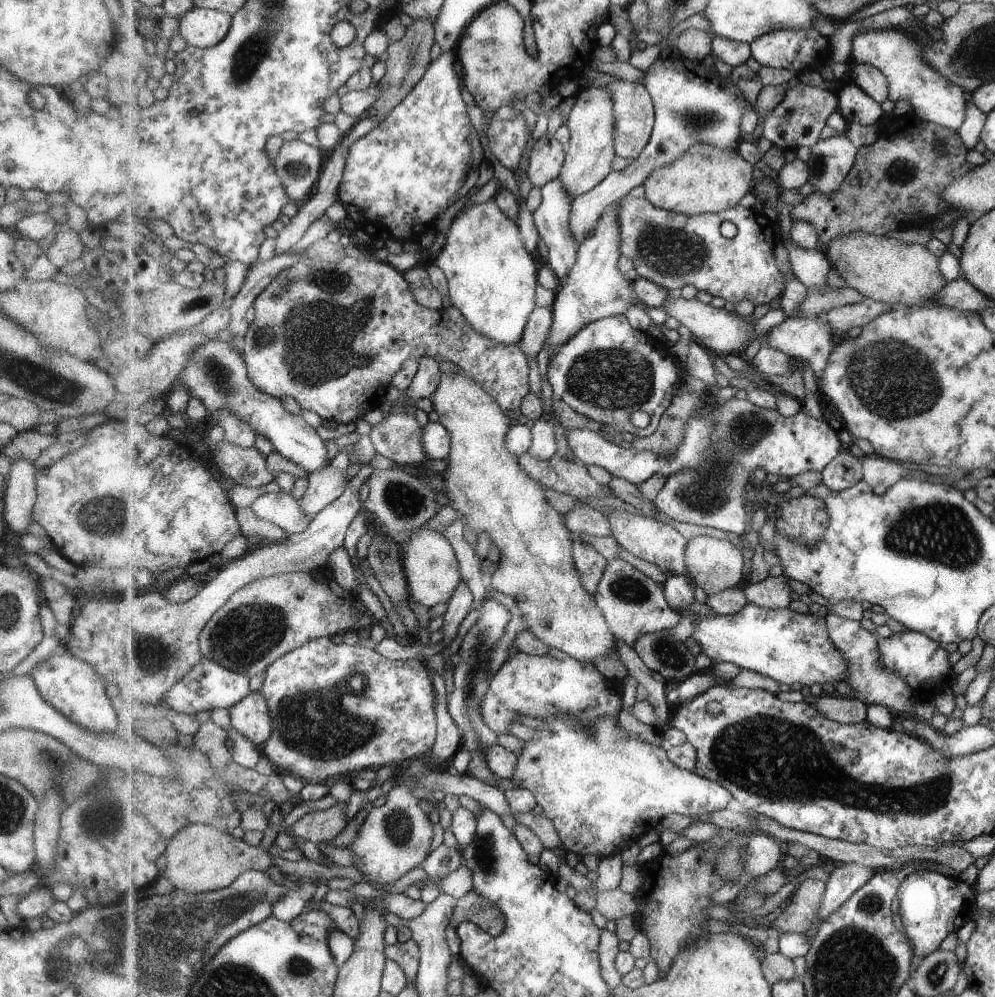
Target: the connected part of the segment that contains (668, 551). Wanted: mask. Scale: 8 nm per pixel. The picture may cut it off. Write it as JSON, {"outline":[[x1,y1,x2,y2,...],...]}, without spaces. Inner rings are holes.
{"outline":[[611,509,608,518,613,526,613,537,631,555,654,564,667,577,687,575,687,546,690,540,687,540,681,532,651,517,639,516,623,510]]}

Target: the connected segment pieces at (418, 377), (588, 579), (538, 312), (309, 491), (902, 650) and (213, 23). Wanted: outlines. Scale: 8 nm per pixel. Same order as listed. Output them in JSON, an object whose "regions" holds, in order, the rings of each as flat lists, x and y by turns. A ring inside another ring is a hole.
{"regions":[[[421,358,419,361,418,371,410,384,410,387,402,394,406,395,409,399,420,400,421,398,429,398,439,388,441,384,441,378,444,374,441,374,441,368,439,368,439,362,435,358]],[[581,538,575,540,573,550,575,568,583,580,583,586,589,590,589,594,596,596,609,561,601,552,597,552,591,544,587,544]],[[549,307,536,308,530,316,526,333,523,334,519,346,529,358,537,358,543,350,543,344,549,338,549,330,553,325,553,312]],[[332,464,308,474,308,486,297,502,301,510,313,520,319,512,338,500,349,486,349,476]],[[908,629,905,632,892,634,888,638,880,637,879,654,887,670,899,672,920,697,934,696,934,694,944,692,953,683,953,666,949,662,949,652,927,634]],[[195,7,181,18,181,37,188,45,209,49,218,46,230,33,233,15]]]}

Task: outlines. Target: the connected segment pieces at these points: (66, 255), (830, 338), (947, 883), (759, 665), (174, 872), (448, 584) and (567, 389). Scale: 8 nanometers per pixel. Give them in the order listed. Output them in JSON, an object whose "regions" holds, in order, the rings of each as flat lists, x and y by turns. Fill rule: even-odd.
{"regions":[[[65,227,64,231,56,233,45,255,51,265,59,270,69,262,79,259,83,248,81,235]],[[803,317,788,318,775,326,766,345,775,352,803,360,811,367,819,385,821,372,825,372,836,343,829,324,819,322,816,317]],[[922,870,907,876,898,891,900,917,905,933,911,938,915,948,914,963,910,978,917,972,920,961,936,952,949,934,956,933,961,926,973,921,977,912,975,904,976,891,973,885,966,884,957,877,944,876,942,873]],[[748,602,739,614,716,613,712,618,700,616,698,619,690,637,701,646,700,652,711,659,712,665,723,662,737,664,741,670,747,669,759,673,788,686,800,684,803,687,810,687,813,684,827,683,834,686,837,682,847,681,849,662,832,642,825,617,817,617,810,612,799,614,793,612,791,608,768,610]],[[204,823,191,824,185,830,179,830,179,834,168,840,167,845,167,862,162,875,175,889,185,894,199,895,223,890,249,870,266,871,277,865,265,848,252,846,231,833]],[[423,528,415,530,403,546,403,567,409,584,410,598,429,609,441,602,449,602,463,578,458,556,447,536,437,530]],[[624,315,601,318,581,330,575,338,571,338,549,362,546,377,554,391,553,396,565,400,577,414,583,414,603,427,611,427,614,432,629,433,635,438,651,436,660,426,663,414,669,409,675,395,672,395,676,384,683,380,684,368,675,360,670,350,652,339,645,331,635,330],[644,411,650,416,646,428,635,428,631,422,631,414]]]}

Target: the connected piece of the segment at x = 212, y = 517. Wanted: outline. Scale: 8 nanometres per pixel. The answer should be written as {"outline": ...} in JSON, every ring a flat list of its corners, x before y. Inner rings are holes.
{"outline":[[144,416,140,419,110,420,87,430,85,443,77,450,65,454,57,462,53,462,48,468,37,472,35,476,35,500,30,514,30,521,35,521,47,534,53,545,53,549,63,559,66,559,77,568,92,566,104,570,118,578,125,578,131,582,145,581,149,577,160,576,167,570,183,568,196,562,208,561,213,554,218,554,225,548,227,542,231,542,235,536,243,535,243,528,239,524,236,507,228,496,228,486,219,482,196,455,191,453,185,445,175,442,166,436,153,436,144,423]]}

